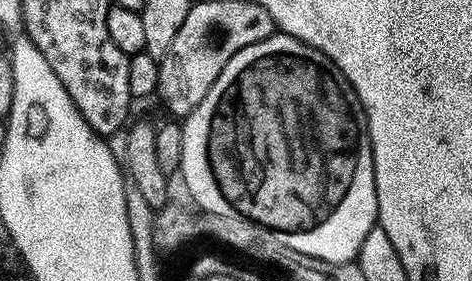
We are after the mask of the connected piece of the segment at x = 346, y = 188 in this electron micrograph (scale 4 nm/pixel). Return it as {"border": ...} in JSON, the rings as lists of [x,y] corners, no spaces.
{"border":[[[273,33],[269,38],[241,49],[241,53],[233,56],[229,65],[221,69],[221,77],[217,77],[217,81],[213,81],[213,89],[205,93],[205,101],[201,101],[197,109],[193,109],[186,115],[181,126],[183,129],[181,168],[183,183],[187,186],[188,193],[195,198],[194,206],[204,207],[204,209],[199,209],[206,212],[208,216],[215,215],[219,219],[243,219],[255,223],[263,227],[268,236],[277,237],[288,252],[306,257],[311,261],[318,261],[320,264],[347,263],[350,259],[352,262],[358,256],[361,241],[365,241],[369,229],[377,226],[379,210],[375,188],[375,166],[371,152],[371,138],[367,136],[367,118],[363,115],[363,107],[347,78],[322,53],[313,49],[309,44],[302,43],[300,39],[295,39],[291,35]]]}

